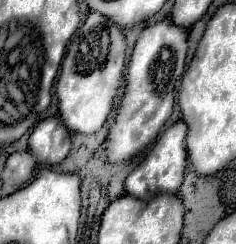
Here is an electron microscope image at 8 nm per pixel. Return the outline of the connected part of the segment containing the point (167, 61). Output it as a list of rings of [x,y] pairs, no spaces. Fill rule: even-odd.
[[[160,20],[146,26],[134,46],[130,64],[126,68],[126,88],[118,108],[118,116],[108,132],[106,158],[110,162],[124,162],[140,154],[160,132],[172,114],[174,90],[184,72],[188,54],[188,32],[172,20]]]

